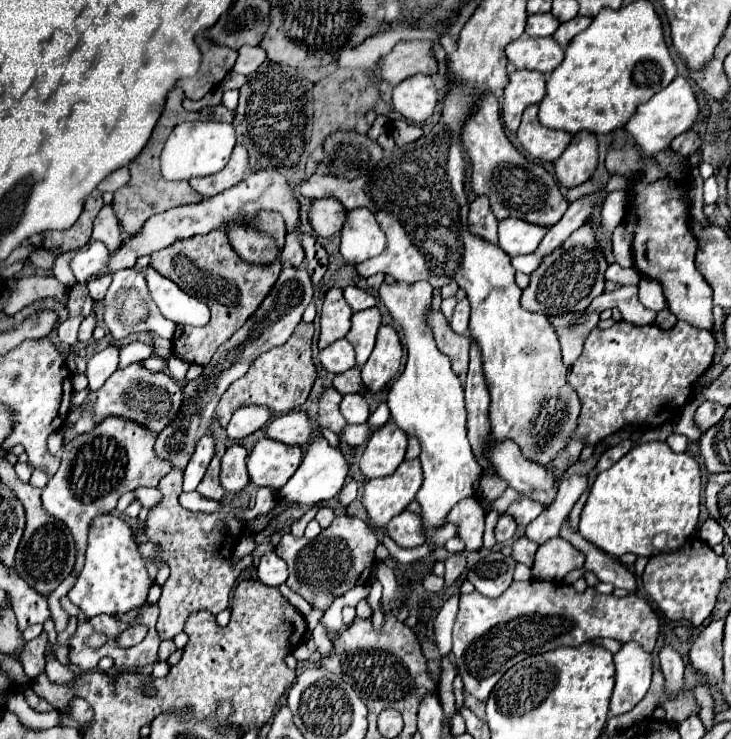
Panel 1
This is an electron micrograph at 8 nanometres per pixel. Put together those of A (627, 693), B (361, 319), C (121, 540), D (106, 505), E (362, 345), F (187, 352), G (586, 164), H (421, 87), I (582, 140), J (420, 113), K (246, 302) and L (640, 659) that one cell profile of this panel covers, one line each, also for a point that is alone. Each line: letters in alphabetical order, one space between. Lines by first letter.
A L
B E
C
D
F K
G I
H J

